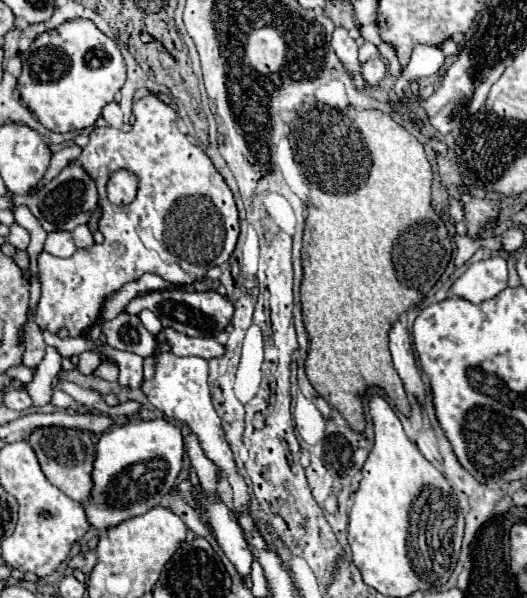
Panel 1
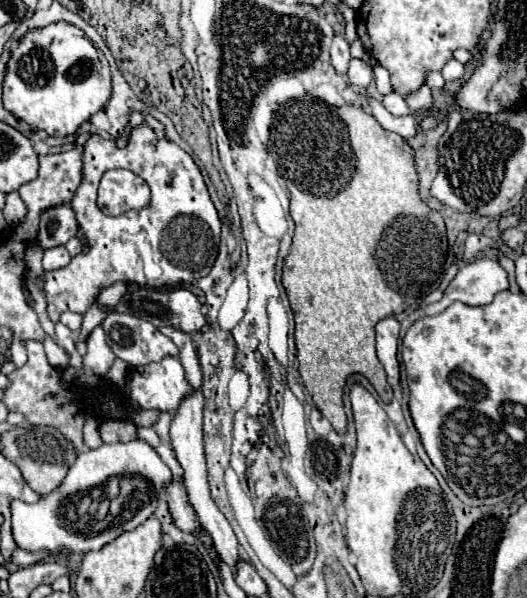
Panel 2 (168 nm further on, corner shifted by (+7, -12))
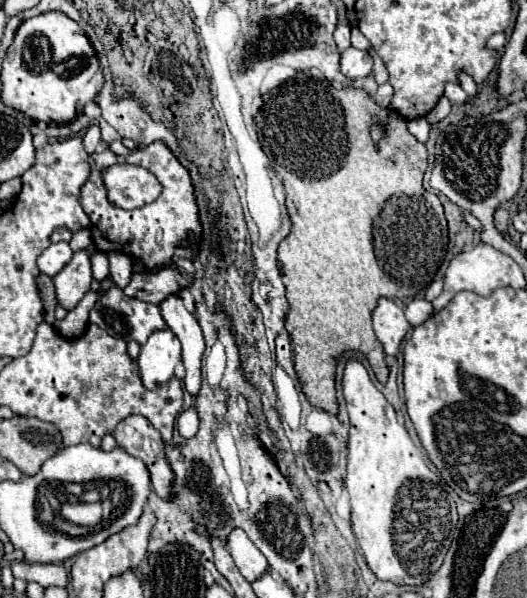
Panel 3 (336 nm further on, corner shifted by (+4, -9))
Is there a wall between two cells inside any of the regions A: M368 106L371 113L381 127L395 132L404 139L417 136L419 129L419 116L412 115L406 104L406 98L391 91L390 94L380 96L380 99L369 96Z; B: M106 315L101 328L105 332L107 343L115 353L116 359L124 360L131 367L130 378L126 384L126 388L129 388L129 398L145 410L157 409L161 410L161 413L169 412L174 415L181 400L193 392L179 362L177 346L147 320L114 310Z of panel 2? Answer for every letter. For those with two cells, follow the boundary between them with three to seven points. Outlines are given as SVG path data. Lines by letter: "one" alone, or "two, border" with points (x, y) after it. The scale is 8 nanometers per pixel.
A: two, border (380, 98), (382, 105), (393, 115), (402, 116), (410, 113)
B: two, border (177, 357), (168, 354), (158, 360), (131, 368)

